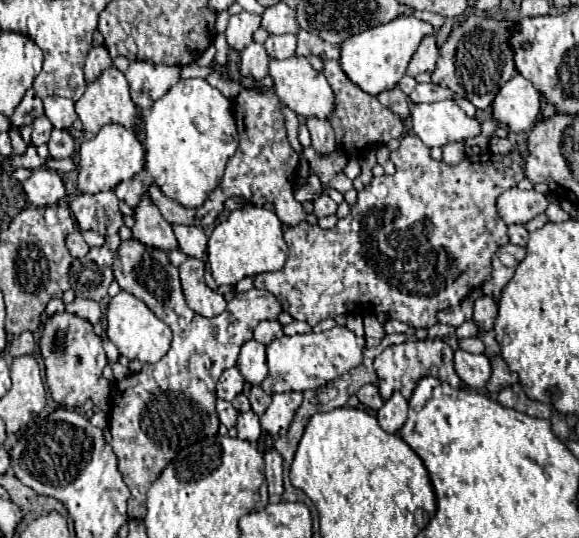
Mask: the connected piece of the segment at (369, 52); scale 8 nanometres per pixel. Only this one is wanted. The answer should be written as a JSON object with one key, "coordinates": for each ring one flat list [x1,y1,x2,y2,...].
{"coordinates":[[399,16,387,24,349,36,343,44,339,44,341,50,339,64,353,84,357,84,367,94,377,96,379,92,393,88,401,80,413,52,417,50,421,40,429,34,435,34,431,24,425,24,411,16]]}

